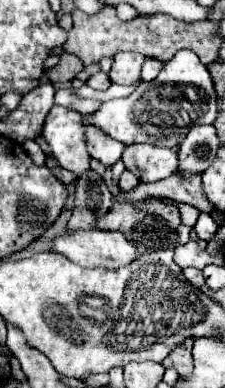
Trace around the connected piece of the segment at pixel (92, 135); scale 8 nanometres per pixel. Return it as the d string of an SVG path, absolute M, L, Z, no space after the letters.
M84 115L82 117L82 125L84 125L84 135L86 135L86 147L88 147L88 153L102 161L104 165L114 165L120 157L122 157L122 151L124 151L124 145L116 139L112 139L108 133L104 133L100 127L92 125L90 123L90 117L92 115Z

